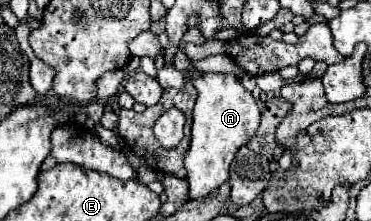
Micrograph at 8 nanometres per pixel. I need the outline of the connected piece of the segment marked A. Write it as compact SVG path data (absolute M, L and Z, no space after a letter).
M200 73L200 77L192 77L192 85L198 91L198 99L194 105L192 141L190 149L186 151L184 165L188 171L186 181L190 185L188 197L196 199L208 195L212 189L228 181L228 169L236 157L236 151L256 137L260 125L260 109L252 93L244 89L236 75Z

